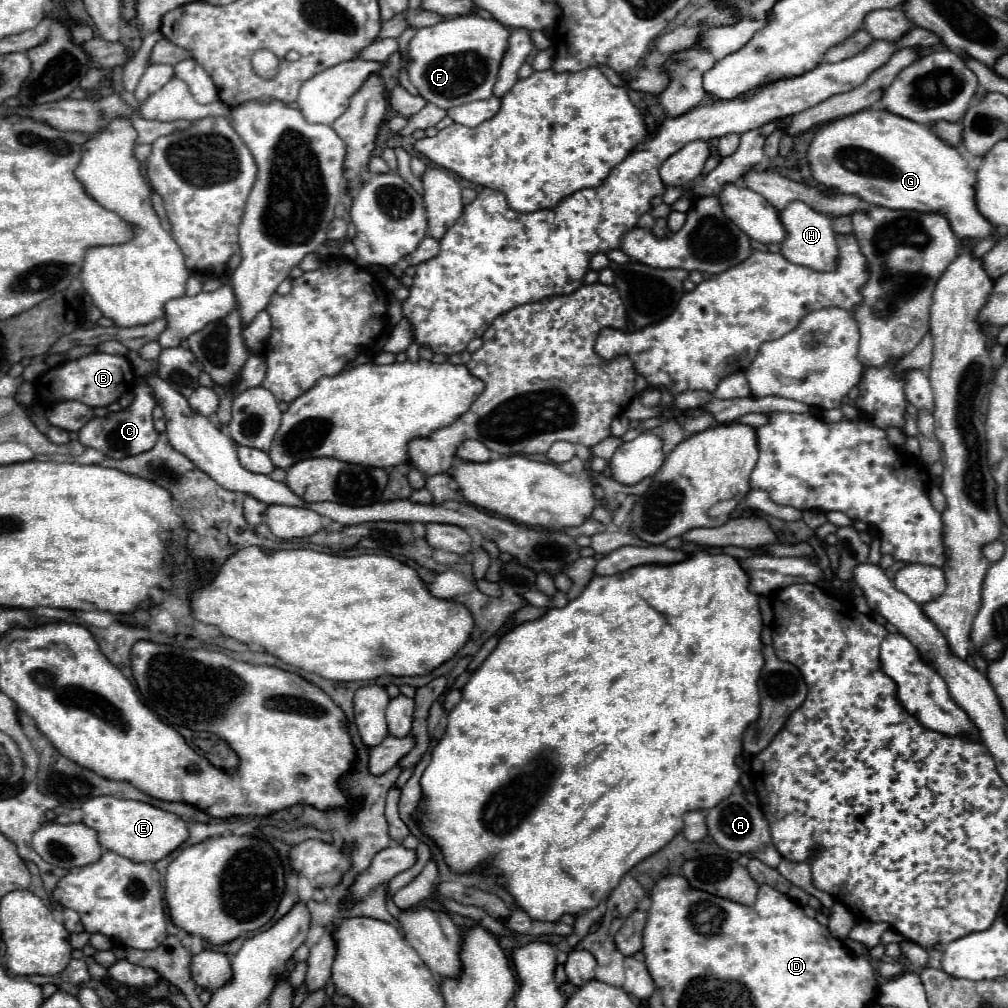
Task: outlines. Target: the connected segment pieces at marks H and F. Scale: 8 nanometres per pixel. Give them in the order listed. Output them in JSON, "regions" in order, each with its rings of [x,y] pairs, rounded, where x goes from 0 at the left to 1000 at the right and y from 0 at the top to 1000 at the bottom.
{"regions":[[[[788,199],[778,209],[774,209],[774,217],[780,225],[780,237],[776,239],[776,253],[784,261],[804,265],[808,269],[827,269],[831,265],[831,239],[823,215],[812,213],[796,199]]],[[[470,13],[440,19],[431,27],[413,31],[405,45],[405,59],[401,61],[401,66],[417,94],[437,108],[486,98],[496,61],[504,47],[504,37],[506,31],[492,19],[482,19]]]]}

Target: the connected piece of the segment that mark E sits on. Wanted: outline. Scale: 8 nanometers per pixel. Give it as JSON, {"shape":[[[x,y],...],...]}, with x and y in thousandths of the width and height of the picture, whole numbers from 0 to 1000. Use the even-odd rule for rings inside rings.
{"shape":[[[109,789],[91,791],[81,799],[81,807],[83,807],[81,814],[97,824],[97,832],[101,840],[137,856],[145,856],[145,854],[155,856],[165,848],[169,848],[187,832],[185,816],[177,809],[141,795],[115,793]]]}

